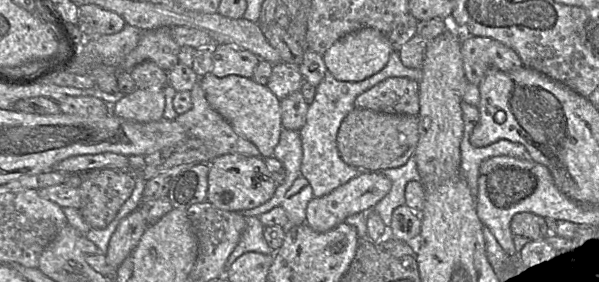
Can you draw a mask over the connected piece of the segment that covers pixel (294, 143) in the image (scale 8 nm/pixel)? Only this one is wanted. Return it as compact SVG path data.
M283 128L273 153L273 157L282 163L286 171L283 183L277 185L272 198L264 204L253 209L236 212L244 217L257 217L259 219L261 214L281 205L286 192L292 186L293 182L301 176L302 156L300 131Z

